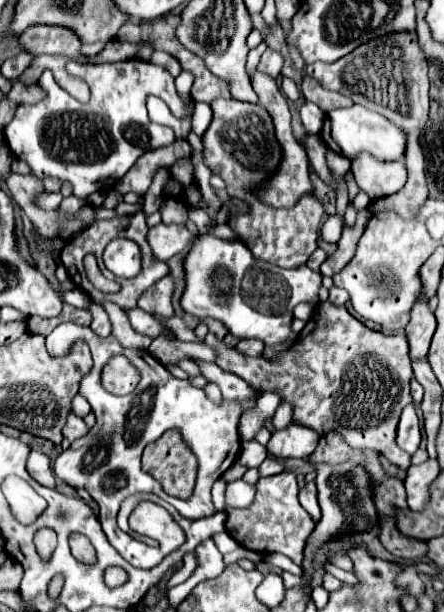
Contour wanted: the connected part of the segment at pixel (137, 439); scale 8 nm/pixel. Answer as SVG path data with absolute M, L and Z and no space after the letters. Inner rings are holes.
M62 322L58 324L48 336L46 336L46 348L50 356L64 356L76 340L84 340L94 358L94 368L82 380L80 384L80 394L90 402L92 412L96 414L96 424L90 428L86 436L80 440L74 440L68 450L64 450L56 460L54 460L54 472L58 478L62 478L66 484L72 488L84 488L98 504L100 508L100 524L107 539L115 550L134 568L154 568L162 562L164 554L162 550L148 546L126 532L118 529L116 524L116 514L122 504L122 498L128 494L138 494L138 492L152 492L158 494L162 500L170 502L180 516L184 518L204 518L214 514L214 506L210 500L210 490L212 484L224 474L220 468L228 468L240 452L240 434L238 434L238 418L242 410L224 410L216 406L194 406L194 394L192 394L192 384L186 380L174 378L166 366L162 366L154 356L150 356L146 350L128 350L120 348L120 342L114 340L112 336L100 338L96 336L90 328L78 326L76 322ZM114 354L124 354L128 360L140 370L144 378L144 386L138 386L134 392L126 396L114 396L106 392L100 384L100 368L104 362L108 362ZM170 428L178 428L182 434L188 436L188 444L192 452L198 458L198 480L192 496L188 500L176 500L170 498L166 492L162 492L162 486L146 472L140 468L140 454L146 444L154 442L160 438Z

